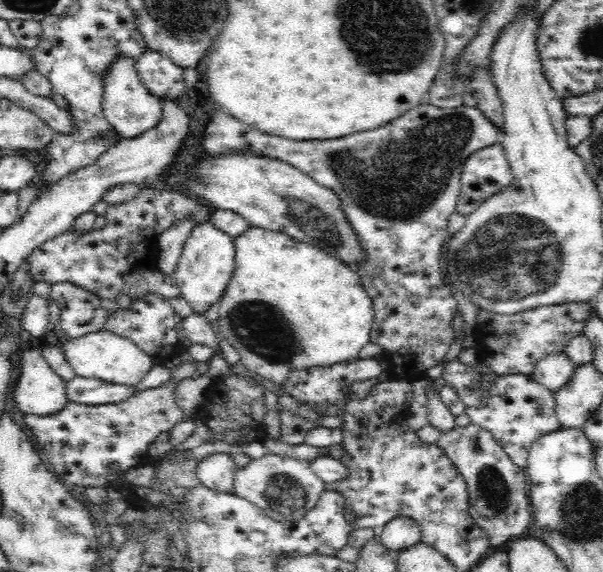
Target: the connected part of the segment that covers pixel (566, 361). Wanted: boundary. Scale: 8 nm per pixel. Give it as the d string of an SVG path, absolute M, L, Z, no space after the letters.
M551 352L537 360L531 374L539 384L555 392L569 382L575 368L576 364L564 352Z

